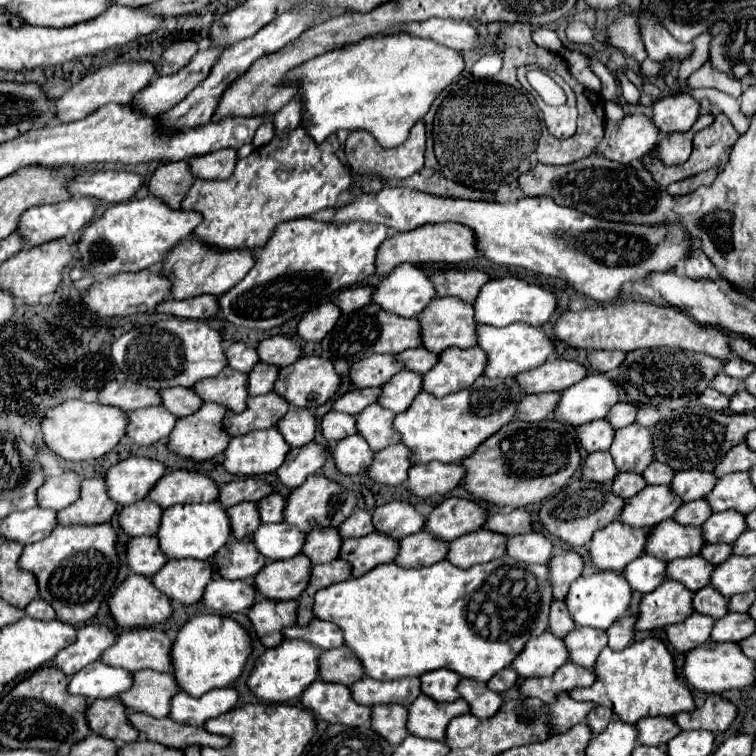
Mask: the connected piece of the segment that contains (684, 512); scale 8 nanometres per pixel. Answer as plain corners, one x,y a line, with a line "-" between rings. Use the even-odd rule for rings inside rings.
704,499
698,501
690,501
684,503
680,507
680,511
676,511
676,515
672,517
676,523
680,525
692,525
692,527
700,527
708,517
712,515
712,509
708,507
708,503

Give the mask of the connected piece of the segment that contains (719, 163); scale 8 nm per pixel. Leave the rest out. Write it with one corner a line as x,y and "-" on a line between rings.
718,113
716,115
716,121
708,127
708,129
702,129
694,135
694,151
690,155
690,159
682,165
676,165
676,167
664,167
660,165
658,161
654,161
652,155
646,155
644,157
644,165
648,167
648,171
652,173
654,181
659,185
661,190
665,190
670,183
676,183
676,181
682,181
682,179
688,179
692,175
698,175
702,171
710,171
710,169
716,169
716,171
722,171
724,165
728,163
730,159
730,151
732,151
732,145
736,143
738,139
738,131
732,127
730,119
724,115
724,113

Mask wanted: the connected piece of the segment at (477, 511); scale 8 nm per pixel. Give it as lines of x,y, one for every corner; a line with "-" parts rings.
452,497
434,507
434,511
426,517
424,531
436,535
444,541
454,541
466,533
480,529
486,521
486,511
470,499

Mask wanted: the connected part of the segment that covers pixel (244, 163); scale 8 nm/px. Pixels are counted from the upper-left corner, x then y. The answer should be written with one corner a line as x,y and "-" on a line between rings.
296,127
296,131
288,131
284,139
276,135
264,147
254,149
246,159
240,159
232,177
216,181
196,179
182,201
182,209
198,211
204,217
194,229
194,235
222,251
258,251
268,243
272,227
288,219
308,217
324,207
334,207
340,193
352,185
348,167
344,167
336,155
338,149
338,135
332,135
332,139
324,143
312,143
312,139
304,135
304,127

